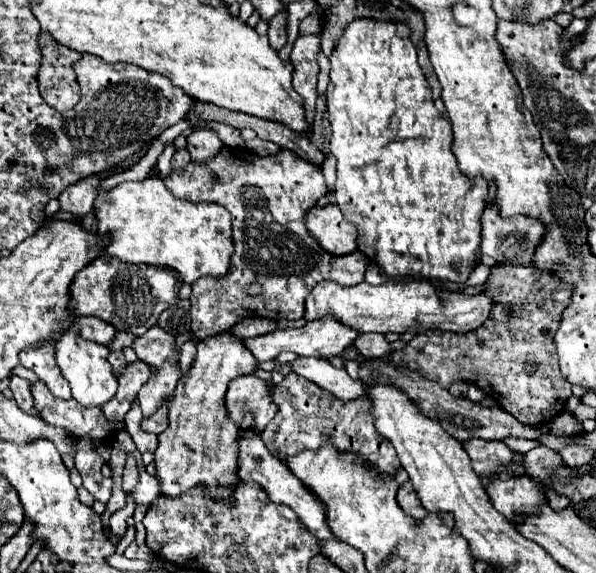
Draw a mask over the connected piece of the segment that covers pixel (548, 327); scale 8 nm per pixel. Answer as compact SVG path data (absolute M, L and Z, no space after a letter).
M503 265L491 271L485 293L495 299L495 305L485 325L481 325L477 331L473 333L469 331L467 335L437 331L437 329L419 333L415 339L407 343L405 349L395 351L391 355L391 361L407 363L407 367L413 367L413 371L419 371L427 379L437 381L445 389L449 389L451 383L459 379L469 381L477 385L487 397L495 399L499 407L503 407L523 425L543 425L543 423L553 421L565 409L565 403L571 397L571 383L563 379L559 371L559 359L557 359L553 337L555 337L555 331L559 329L561 311L571 301L573 287L563 283L555 273L545 271L545 269L537 269L531 265L529 267Z

